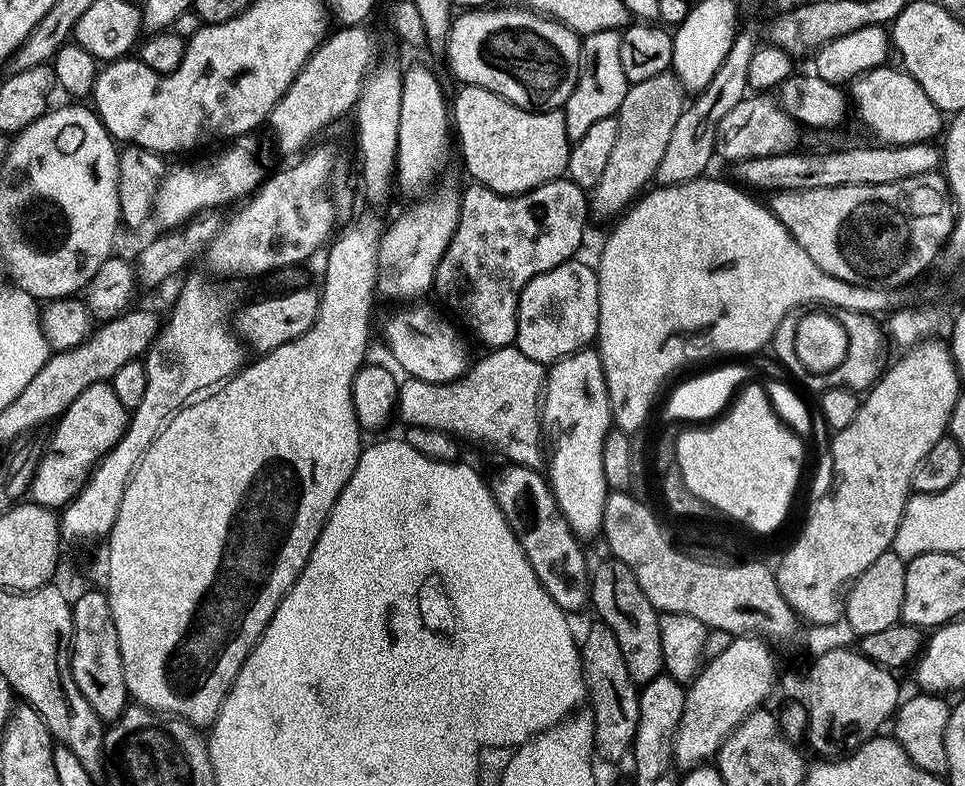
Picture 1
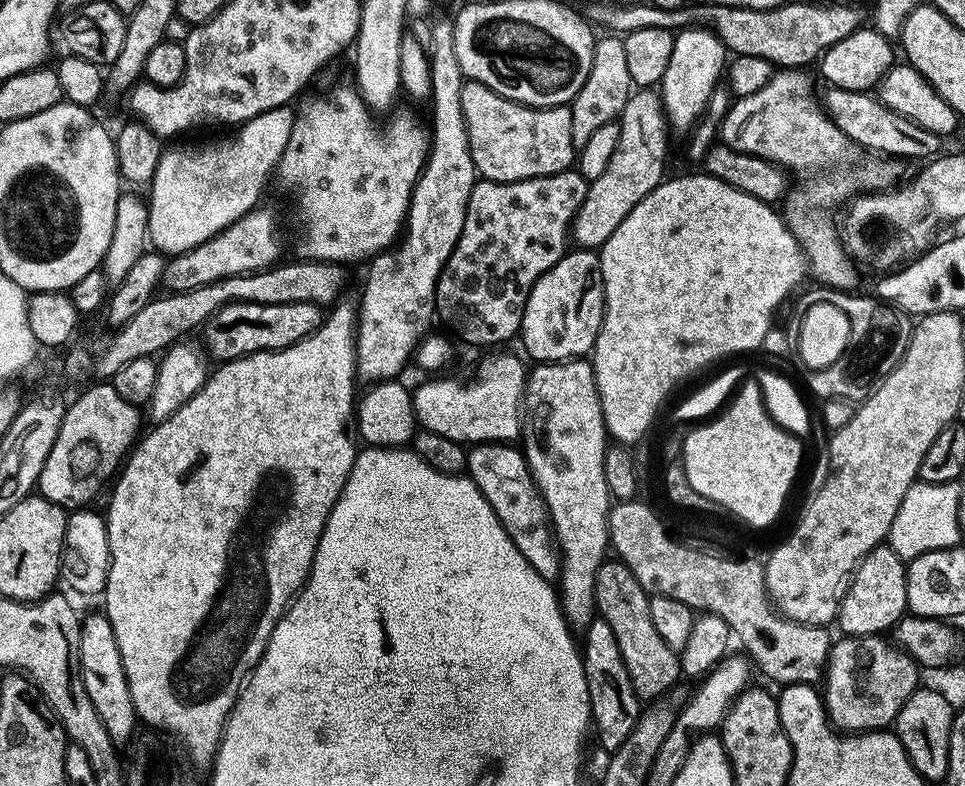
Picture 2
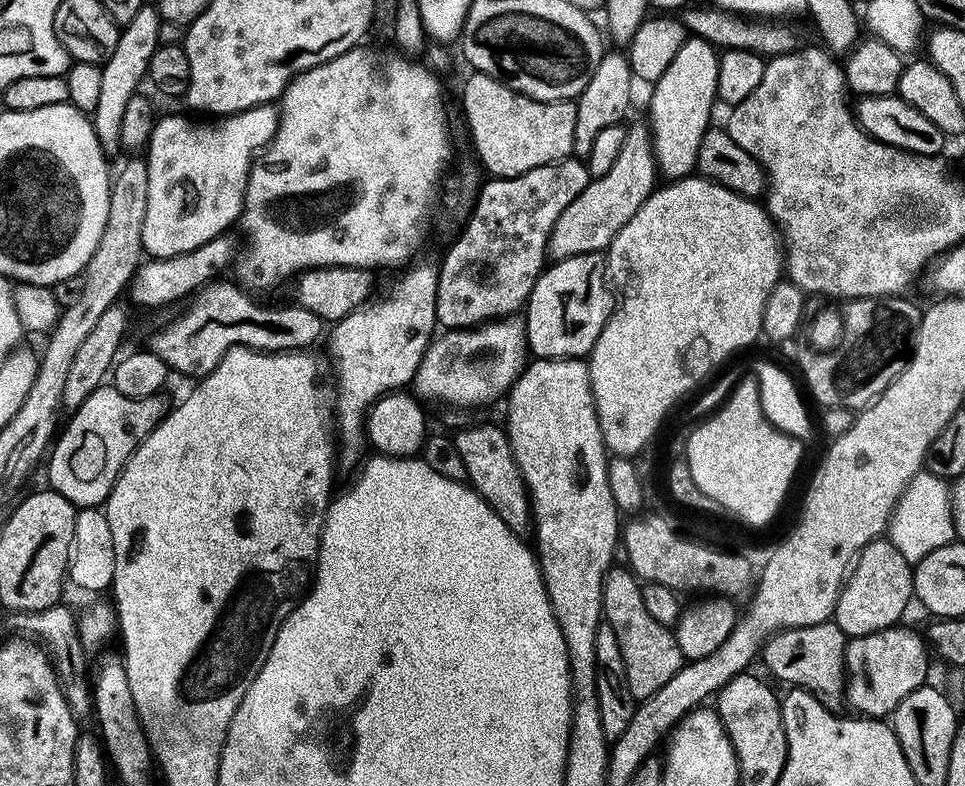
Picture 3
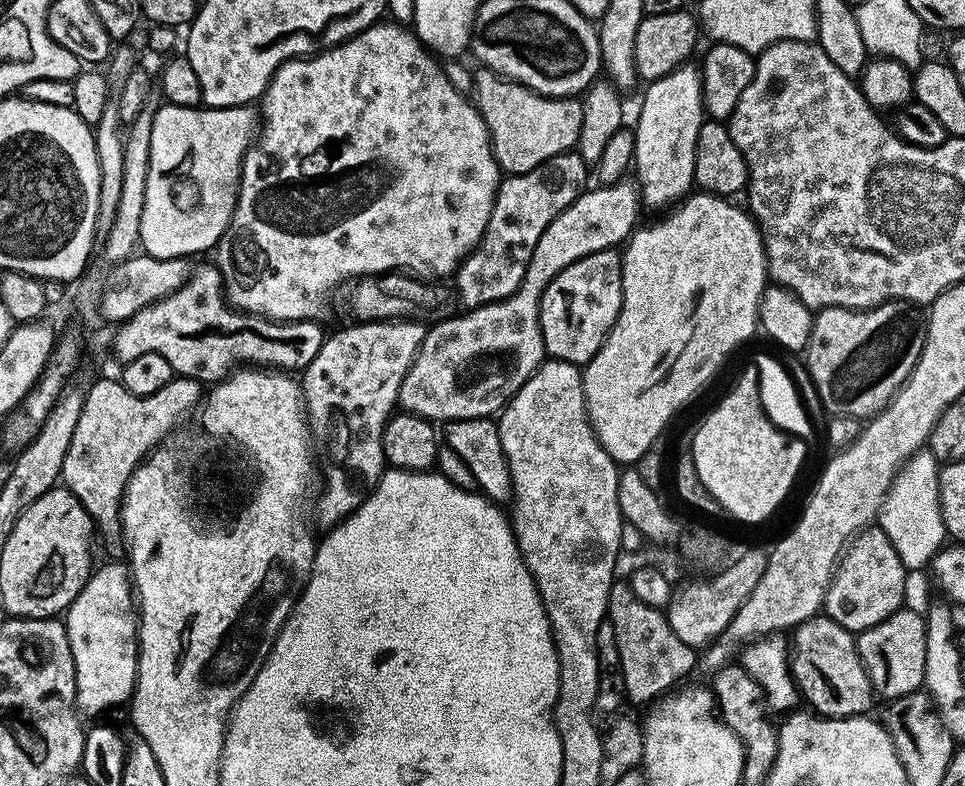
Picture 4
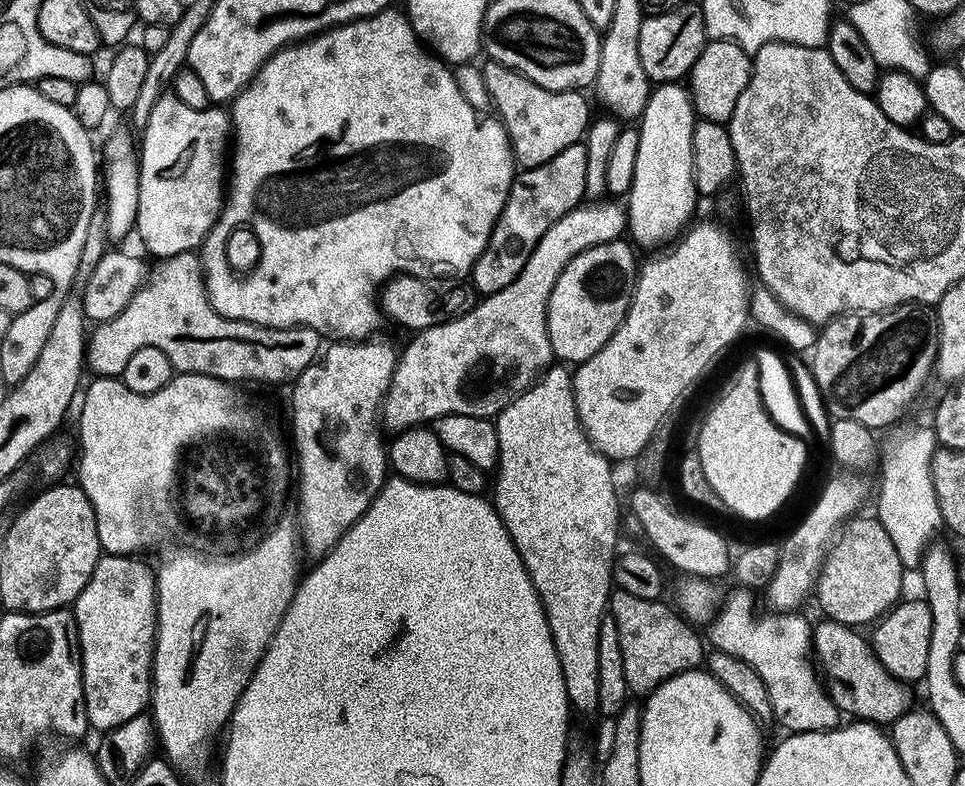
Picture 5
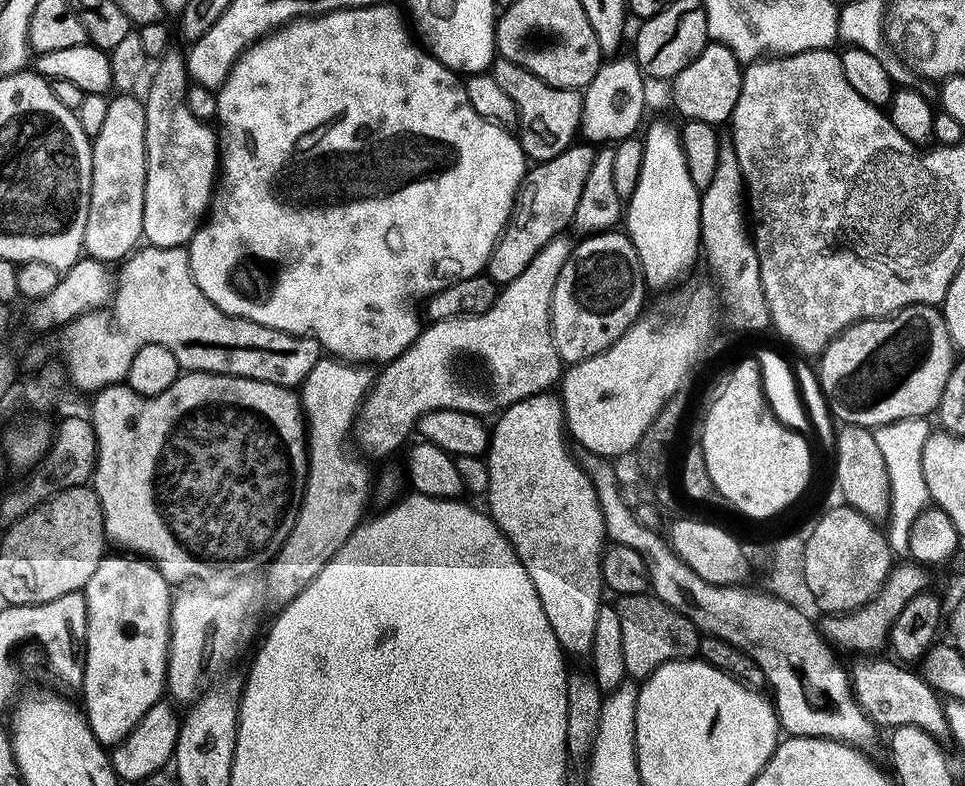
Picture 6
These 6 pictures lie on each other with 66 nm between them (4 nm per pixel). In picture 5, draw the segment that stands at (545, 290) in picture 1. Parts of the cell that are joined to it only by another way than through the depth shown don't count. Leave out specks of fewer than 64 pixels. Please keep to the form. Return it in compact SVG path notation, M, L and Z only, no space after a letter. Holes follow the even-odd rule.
M617 238L590 250L582 250L582 254L578 254L568 263L566 270L562 270L558 282L554 282L554 290L548 299L548 333L552 354L557 361L589 360L591 356L598 354L598 350L602 350L602 346L606 346L606 342L610 342L614 330L618 330L618 326L626 318L632 292L636 289L638 271L638 259L636 260L631 247L633 245L627 239Z

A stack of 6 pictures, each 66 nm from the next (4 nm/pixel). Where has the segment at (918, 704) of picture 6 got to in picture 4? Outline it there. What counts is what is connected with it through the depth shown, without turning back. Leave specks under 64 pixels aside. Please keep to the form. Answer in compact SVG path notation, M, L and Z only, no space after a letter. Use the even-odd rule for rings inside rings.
M817 614L800 624L792 636L789 668L799 693L808 700L808 706L817 715L829 719L867 715L876 702L876 695L861 664L855 635L826 614Z

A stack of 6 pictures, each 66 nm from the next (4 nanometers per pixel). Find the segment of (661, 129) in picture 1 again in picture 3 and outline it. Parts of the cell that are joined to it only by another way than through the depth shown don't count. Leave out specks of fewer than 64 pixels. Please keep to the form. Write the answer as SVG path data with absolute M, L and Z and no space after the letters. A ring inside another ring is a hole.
M644 122L629 123L624 133L622 150L618 150L618 158L614 158L614 166L610 166L604 176L589 179L586 190L582 190L582 194L578 194L578 198L574 198L574 202L562 210L558 222L554 222L548 239L549 257L557 261L587 252L603 253L618 230L622 230L622 226L634 218L638 206L646 202L657 184L658 169L649 125Z

